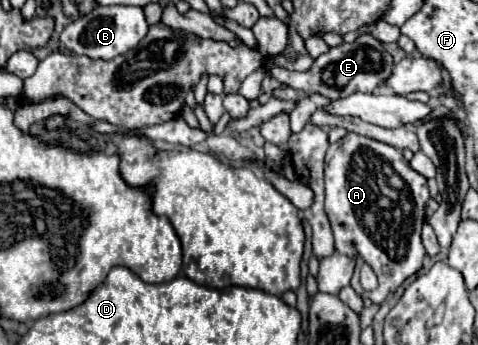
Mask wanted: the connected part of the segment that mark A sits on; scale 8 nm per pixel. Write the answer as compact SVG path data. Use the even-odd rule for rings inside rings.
M347 133L341 141L333 143L325 155L325 213L333 227L335 251L355 257L355 273L351 279L351 287L363 299L371 299L375 305L381 305L389 293L393 293L407 277L417 273L427 257L421 245L421 225L425 221L425 203L429 199L427 179L411 169L409 161L405 161L403 153L387 143L361 137L357 133ZM361 263L369 263L379 277L379 287L375 291L363 291L359 283ZM383 267L391 267L391 273L383 273Z

